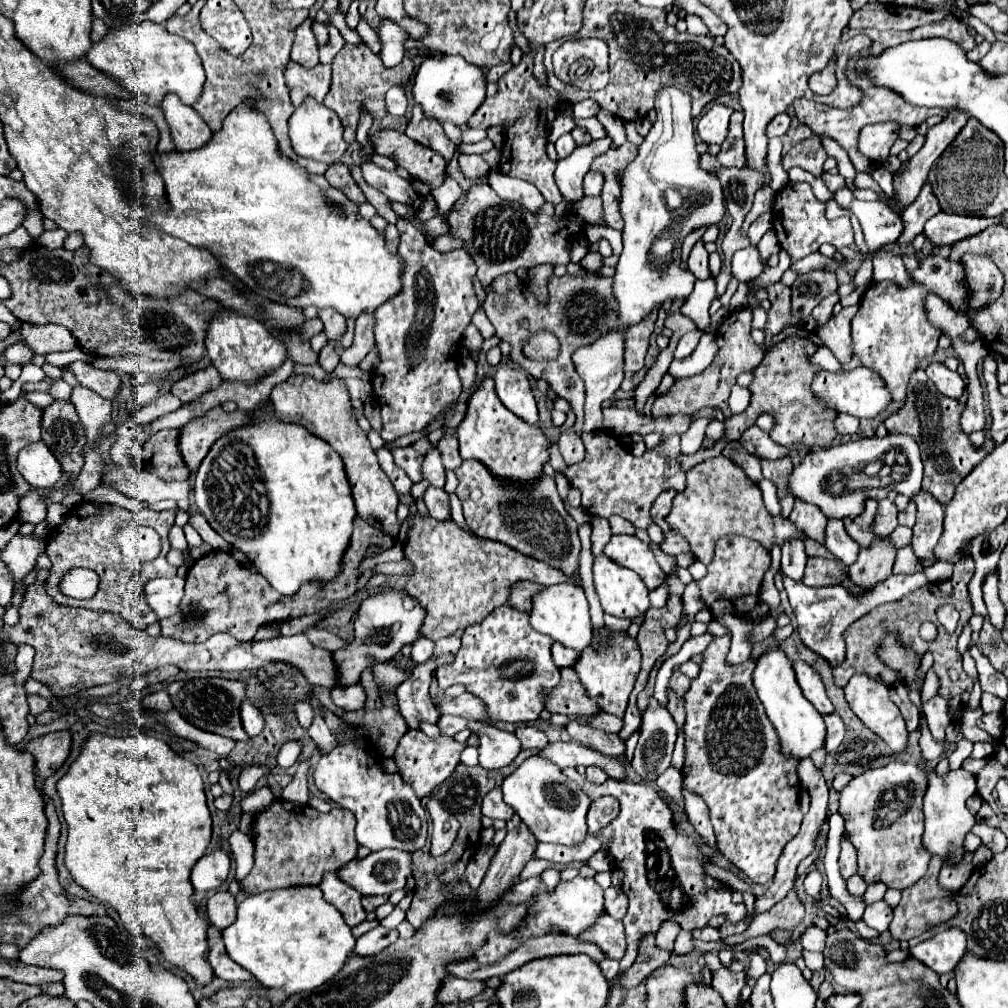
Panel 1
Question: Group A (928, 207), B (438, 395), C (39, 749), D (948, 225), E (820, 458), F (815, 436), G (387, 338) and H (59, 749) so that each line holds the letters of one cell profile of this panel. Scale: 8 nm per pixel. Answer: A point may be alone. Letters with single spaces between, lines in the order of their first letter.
A
B G
C H
D
E
F

